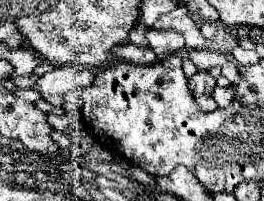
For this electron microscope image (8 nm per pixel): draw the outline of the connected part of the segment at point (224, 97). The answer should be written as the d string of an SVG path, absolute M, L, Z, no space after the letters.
M216 86L214 89L214 100L218 102L218 106L228 106L234 100L234 94L236 94L236 90L232 86Z

